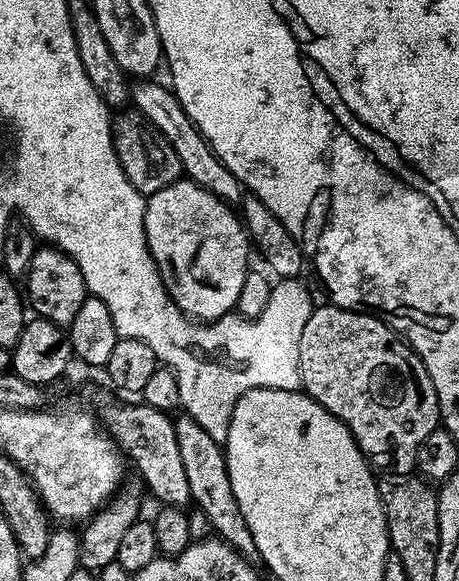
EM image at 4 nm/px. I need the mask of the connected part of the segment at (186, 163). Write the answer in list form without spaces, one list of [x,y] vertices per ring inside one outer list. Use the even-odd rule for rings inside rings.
[[[136,80],[131,83],[131,105],[139,110],[142,116],[146,116],[146,120],[150,120],[150,124],[154,124],[154,128],[158,128],[162,136],[166,136],[166,140],[170,140],[170,148],[174,148],[174,153],[180,161],[181,171],[186,175],[187,181],[206,188],[206,192],[218,196],[223,202],[239,203],[242,198],[242,187],[234,172],[230,172],[230,168],[222,164],[222,160],[212,151],[210,144],[194,124],[194,120],[186,116],[186,108],[182,108],[175,92],[165,83],[163,86],[160,82],[152,81],[156,80]]]

